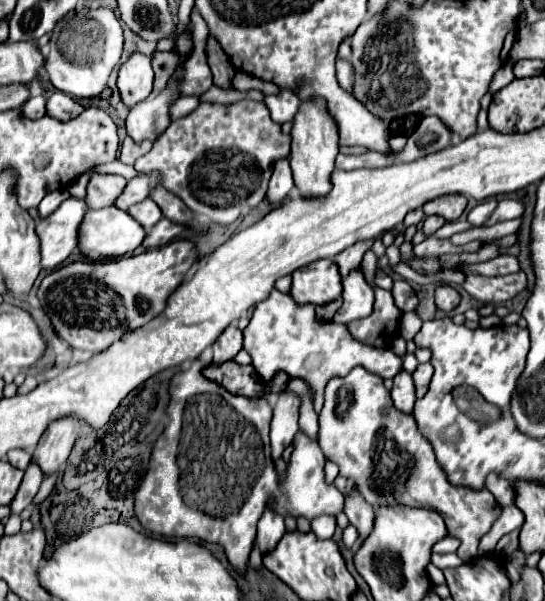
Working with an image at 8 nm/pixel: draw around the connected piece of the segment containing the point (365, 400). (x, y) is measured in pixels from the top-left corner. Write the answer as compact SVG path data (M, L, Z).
M353 367L345 377L335 377L327 381L325 387L325 403L319 415L319 447L325 457L339 465L339 473L347 479L353 479L361 491L361 495L377 507L381 505L409 505L409 507L425 507L435 509L443 515L449 535L461 539L461 547L457 555L469 563L477 557L477 545L483 533L491 529L495 519L501 515L501 505L495 501L493 493L487 489L473 491L465 487L453 487L443 469L435 461L433 449L427 439L417 431L413 415L405 415L393 407L389 391L383 387L383 379L375 373L367 373L363 367Z

